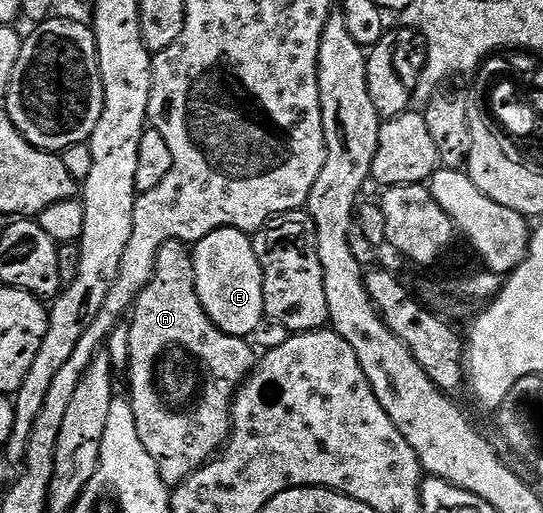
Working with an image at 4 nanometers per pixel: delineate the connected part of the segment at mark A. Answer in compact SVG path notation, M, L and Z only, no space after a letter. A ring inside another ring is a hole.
M168 242L159 248L159 256L155 260L155 272L147 288L143 288L143 292L134 302L128 324L130 360L127 367L127 374L129 374L127 397L135 416L135 429L139 432L139 440L143 443L143 448L147 448L151 460L155 460L155 468L159 468L159 476L163 476L163 484L176 488L196 470L206 466L229 441L233 398L241 383L252 374L259 358L256 353L253 355L252 348L248 346L250 343L246 339L223 332L214 324L211 316L207 316L195 284L193 256L190 247L184 242ZM170 348L186 350L200 363L203 370L205 365L205 370L209 373L206 378L204 375L203 385L200 387L195 404L188 408L171 408L170 403L165 401L160 389L155 385L159 378L157 371L159 363Z

